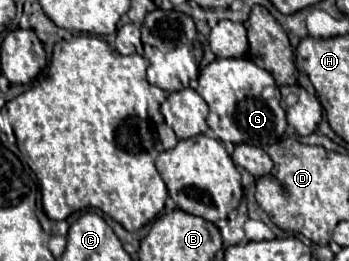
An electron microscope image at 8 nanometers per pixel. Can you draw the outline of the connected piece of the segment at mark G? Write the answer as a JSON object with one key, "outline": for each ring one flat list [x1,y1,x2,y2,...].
{"outline":[[216,58,200,72,198,82,200,78,202,84,198,86,198,94,210,106,208,126,214,130,216,138,232,144,252,142,260,148,282,138,286,130,286,116,280,106,280,90,264,68,244,58]]}

